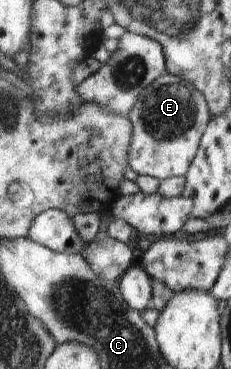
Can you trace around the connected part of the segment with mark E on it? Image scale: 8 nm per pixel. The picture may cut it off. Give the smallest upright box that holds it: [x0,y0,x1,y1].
[127,70,212,181]

